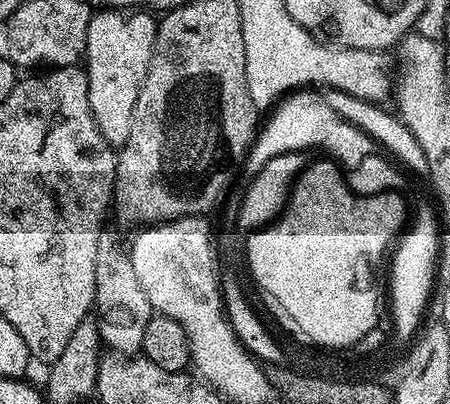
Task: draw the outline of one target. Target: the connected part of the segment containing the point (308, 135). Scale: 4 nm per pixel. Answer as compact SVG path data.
M292 94L279 101L278 107L271 113L268 121L263 121L262 127L257 131L252 142L252 149L242 165L242 176L245 181L255 178L266 162L287 152L299 152L301 149L320 148L323 144L336 144L340 135L346 130L346 124L336 116L334 110L326 106L326 102L319 95L304 96L308 94Z

